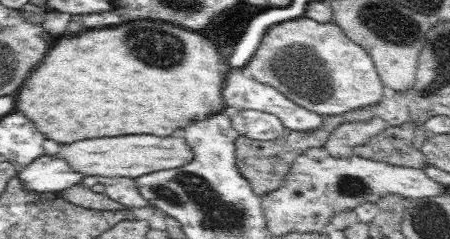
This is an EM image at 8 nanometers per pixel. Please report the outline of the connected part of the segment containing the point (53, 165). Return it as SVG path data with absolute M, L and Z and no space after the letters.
M48 155L37 157L16 175L24 188L38 193L61 192L72 184L85 182L85 175L70 171L64 160Z

